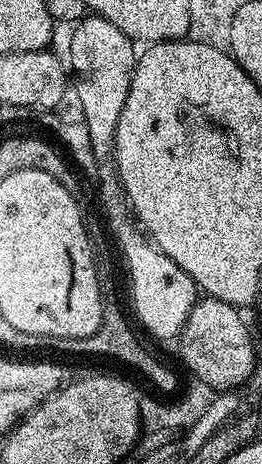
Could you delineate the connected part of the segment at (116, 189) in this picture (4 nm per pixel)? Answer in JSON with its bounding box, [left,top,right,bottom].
[98,167,200,340]

